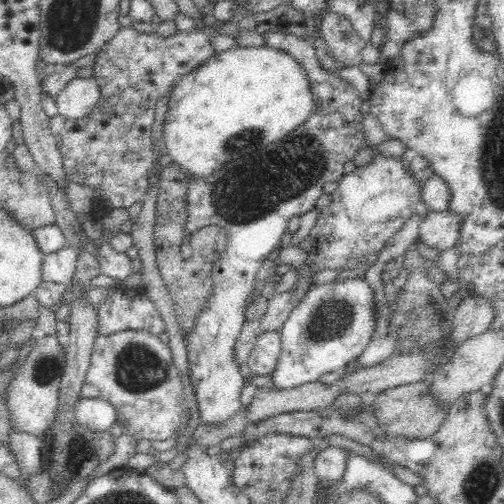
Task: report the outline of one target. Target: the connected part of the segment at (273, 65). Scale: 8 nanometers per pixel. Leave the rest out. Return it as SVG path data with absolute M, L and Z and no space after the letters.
M268 46L264 47L242 47L228 48L217 52L210 58L207 58L198 68L188 72L184 76L181 76L174 84L174 88L168 99L168 110L165 114L166 118L163 125L163 138L165 144L165 150L167 151L166 162L175 162L177 166L183 168L188 177L197 176L212 176L220 166L238 159L239 157L245 156L266 146L273 142L283 139L290 134L297 126L300 126L308 117L312 114L314 108L314 99L310 90L310 85L306 76L306 72L301 68L300 63L296 62L295 58L292 58L285 52L280 52L275 48Z

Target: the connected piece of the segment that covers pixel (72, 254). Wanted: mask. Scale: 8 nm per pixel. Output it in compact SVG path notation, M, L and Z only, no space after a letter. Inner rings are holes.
M68 245L57 252L43 256L41 281L70 284L76 272L79 251Z

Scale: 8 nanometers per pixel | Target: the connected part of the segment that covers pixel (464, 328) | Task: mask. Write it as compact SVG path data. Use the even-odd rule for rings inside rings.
M471 292L455 308L453 331L451 332L453 344L458 344L459 346L464 340L486 332L486 330L489 330L492 320L494 320L492 301L488 297L480 297Z

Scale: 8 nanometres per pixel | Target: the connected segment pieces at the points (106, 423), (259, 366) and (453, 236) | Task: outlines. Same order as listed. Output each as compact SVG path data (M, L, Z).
M80 398L76 405L74 418L78 424L92 431L109 430L116 421L116 411L113 404L101 398Z
M279 330L260 333L247 360L251 375L272 375L272 372L276 370L280 353L281 336Z
M431 212L419 224L418 242L426 243L435 251L447 251L460 238L461 216L457 212Z

